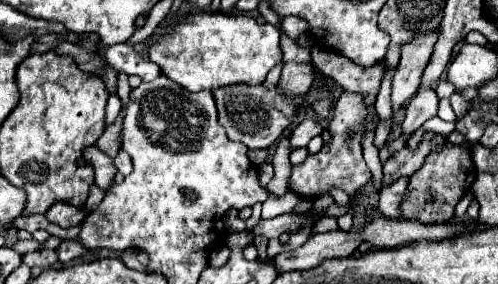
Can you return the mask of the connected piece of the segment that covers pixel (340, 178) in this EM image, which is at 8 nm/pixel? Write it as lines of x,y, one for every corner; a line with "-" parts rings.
342,91
342,95
332,103
332,119
328,123
330,141
314,155
308,155
304,163
292,165
292,175
288,179
288,191
304,197
304,199
318,199
328,195
332,187
354,195
362,189
370,179
370,171
362,157
362,139
366,135
368,121
374,121
366,97
352,91

